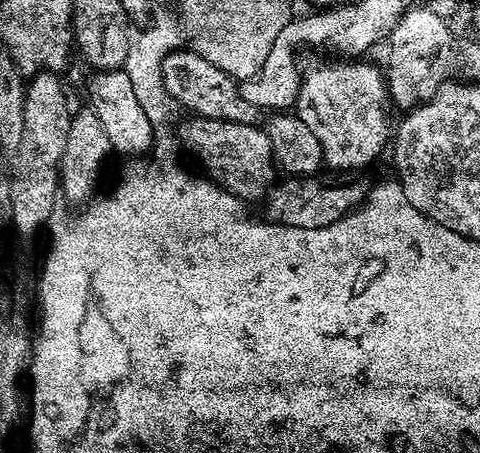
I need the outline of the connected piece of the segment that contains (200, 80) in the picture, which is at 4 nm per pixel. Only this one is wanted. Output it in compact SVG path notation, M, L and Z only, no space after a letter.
M193 52L178 53L167 54L162 62L162 83L166 89L167 99L175 107L183 106L184 109L191 110L191 115L200 118L241 123L248 113L248 107L242 99L239 83Z

